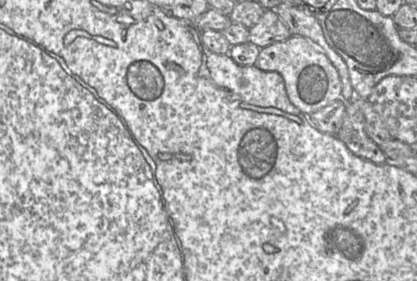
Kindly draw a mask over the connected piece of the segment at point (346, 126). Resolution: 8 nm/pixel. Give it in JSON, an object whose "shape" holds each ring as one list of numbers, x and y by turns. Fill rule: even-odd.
{"shape":[[355,98,346,101,345,115,341,128,335,135,355,155,376,164,390,162,381,147,365,131,365,118,355,103]]}

